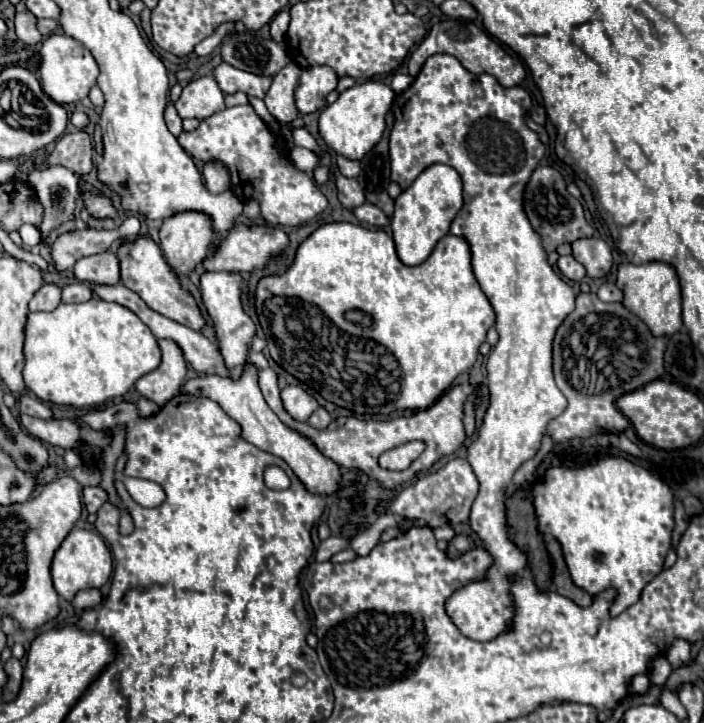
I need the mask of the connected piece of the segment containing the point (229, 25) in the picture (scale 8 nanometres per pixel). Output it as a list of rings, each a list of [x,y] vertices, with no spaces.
[[[224,22],[222,26],[218,26],[218,30],[214,30],[214,34],[210,34],[206,40],[202,40],[196,48],[194,48],[194,52],[198,54],[198,56],[210,56],[212,52],[214,52],[214,48],[224,40],[224,36],[230,32],[230,30],[234,30],[234,22]]]

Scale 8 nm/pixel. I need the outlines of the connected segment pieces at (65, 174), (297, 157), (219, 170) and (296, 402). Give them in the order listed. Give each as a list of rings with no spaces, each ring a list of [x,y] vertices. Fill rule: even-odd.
[[[58,166],[48,168],[42,172],[32,172],[28,176],[30,186],[38,192],[38,200],[44,204],[44,218],[42,218],[42,238],[46,238],[54,228],[62,222],[74,218],[76,212],[76,196],[80,190],[80,178]]]
[[[295,146],[289,153],[290,161],[301,171],[313,172],[318,166],[319,159],[310,150]]]
[[[216,160],[206,162],[202,174],[204,174],[204,180],[206,180],[206,188],[212,194],[220,194],[220,192],[230,190],[230,174],[228,174],[228,170],[222,162],[216,162]]]
[[[286,386],[280,392],[280,398],[282,398],[286,412],[298,422],[306,422],[310,414],[318,408],[318,402],[308,392],[304,392],[300,386]]]

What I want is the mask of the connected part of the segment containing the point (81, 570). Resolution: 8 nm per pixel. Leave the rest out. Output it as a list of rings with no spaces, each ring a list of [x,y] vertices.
[[[74,528],[66,536],[66,540],[60,544],[60,548],[56,550],[50,572],[52,572],[52,582],[54,582],[58,596],[62,596],[66,600],[74,600],[76,592],[88,590],[88,588],[100,588],[108,582],[108,578],[112,574],[112,554],[100,534],[96,534],[92,530]]]

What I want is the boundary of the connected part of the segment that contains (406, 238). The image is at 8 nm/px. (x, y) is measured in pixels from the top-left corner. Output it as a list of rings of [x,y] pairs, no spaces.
[[[432,164],[394,203],[392,238],[398,258],[406,266],[418,266],[430,256],[436,242],[448,234],[450,222],[462,208],[462,180],[454,168],[446,164]]]

